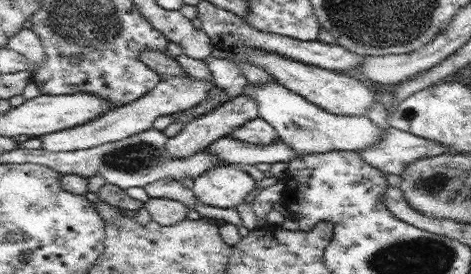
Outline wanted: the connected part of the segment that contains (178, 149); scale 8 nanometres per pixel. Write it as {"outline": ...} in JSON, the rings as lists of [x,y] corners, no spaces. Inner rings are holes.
{"outline":[[[241,93],[239,97],[229,99],[229,101],[223,103],[221,107],[217,107],[217,109],[213,109],[213,111],[209,111],[209,113],[205,113],[205,115],[193,119],[193,121],[189,121],[175,137],[169,137],[169,139],[167,139],[165,149],[167,149],[167,153],[171,153],[173,157],[179,157],[179,159],[191,157],[191,155],[195,155],[197,151],[207,149],[213,141],[231,135],[235,129],[239,129],[239,127],[245,125],[247,121],[253,121],[255,117],[259,117],[259,115],[257,115],[257,103],[255,103],[255,99],[251,99],[251,97],[247,97],[247,95]]]}

